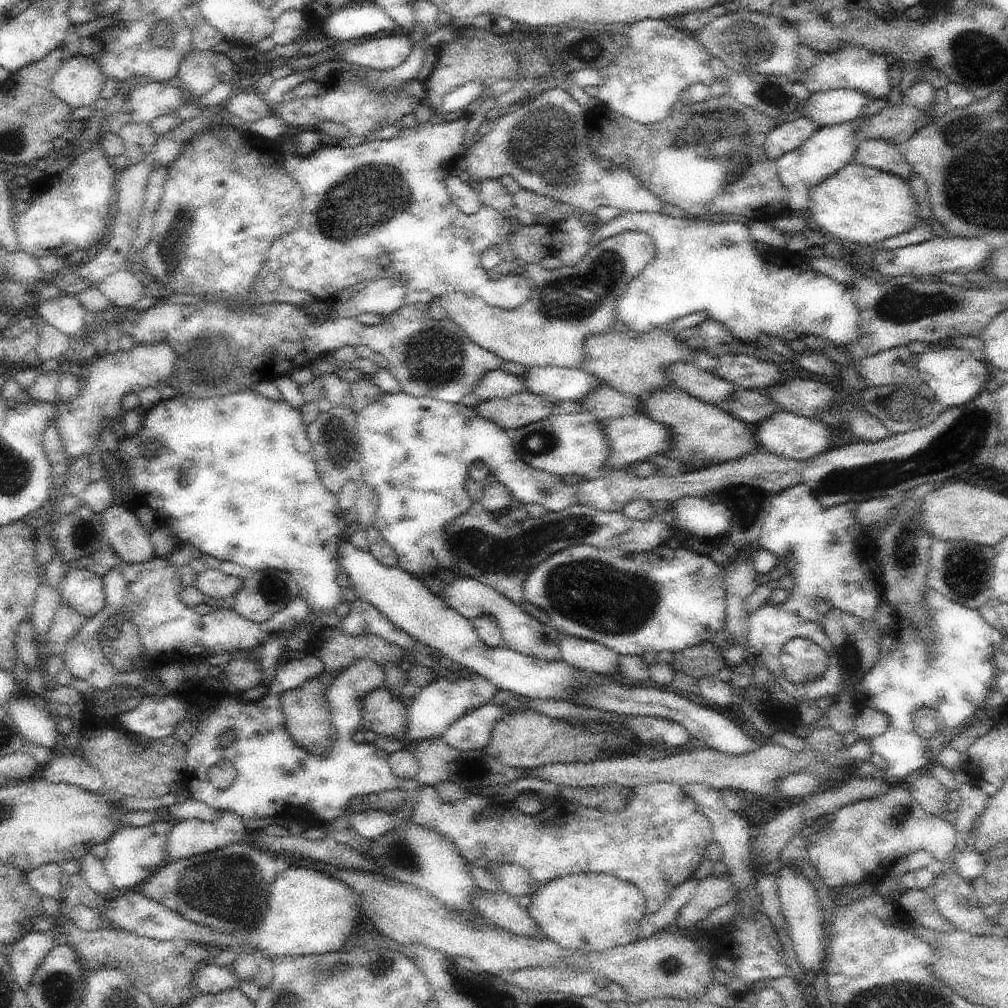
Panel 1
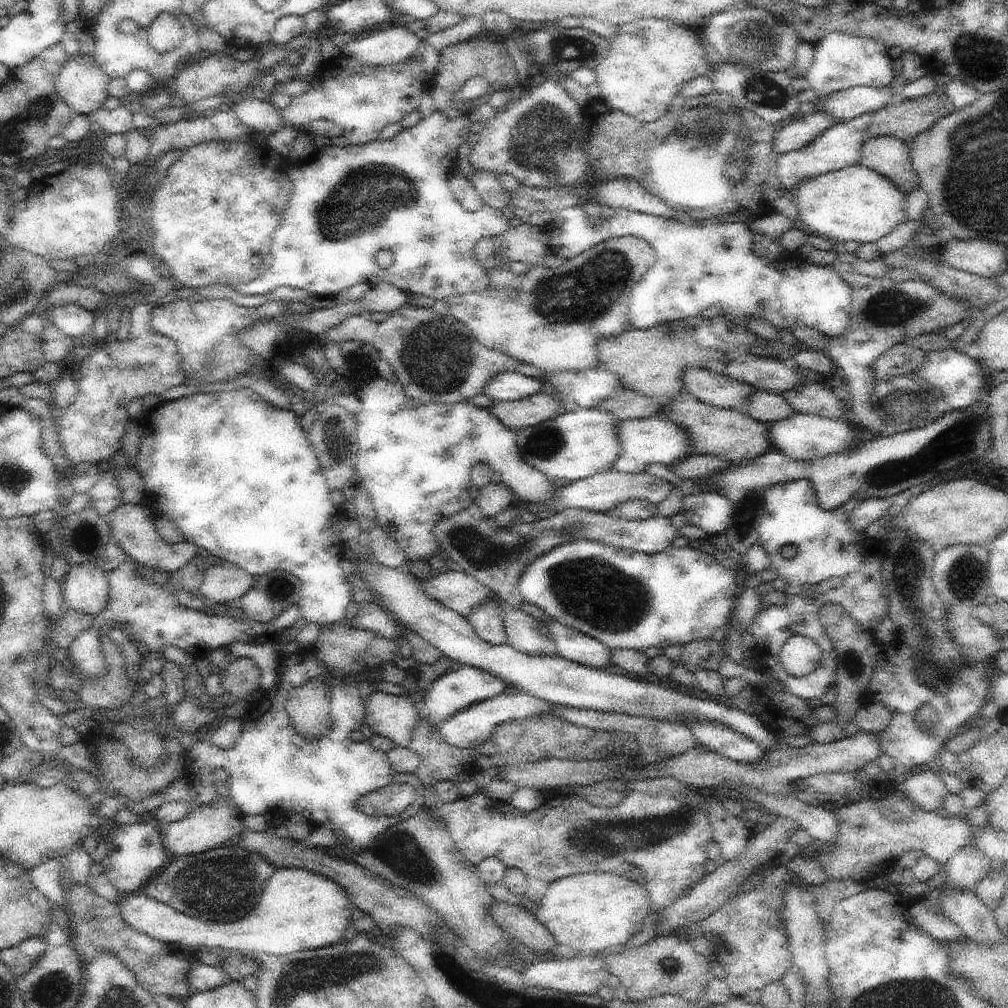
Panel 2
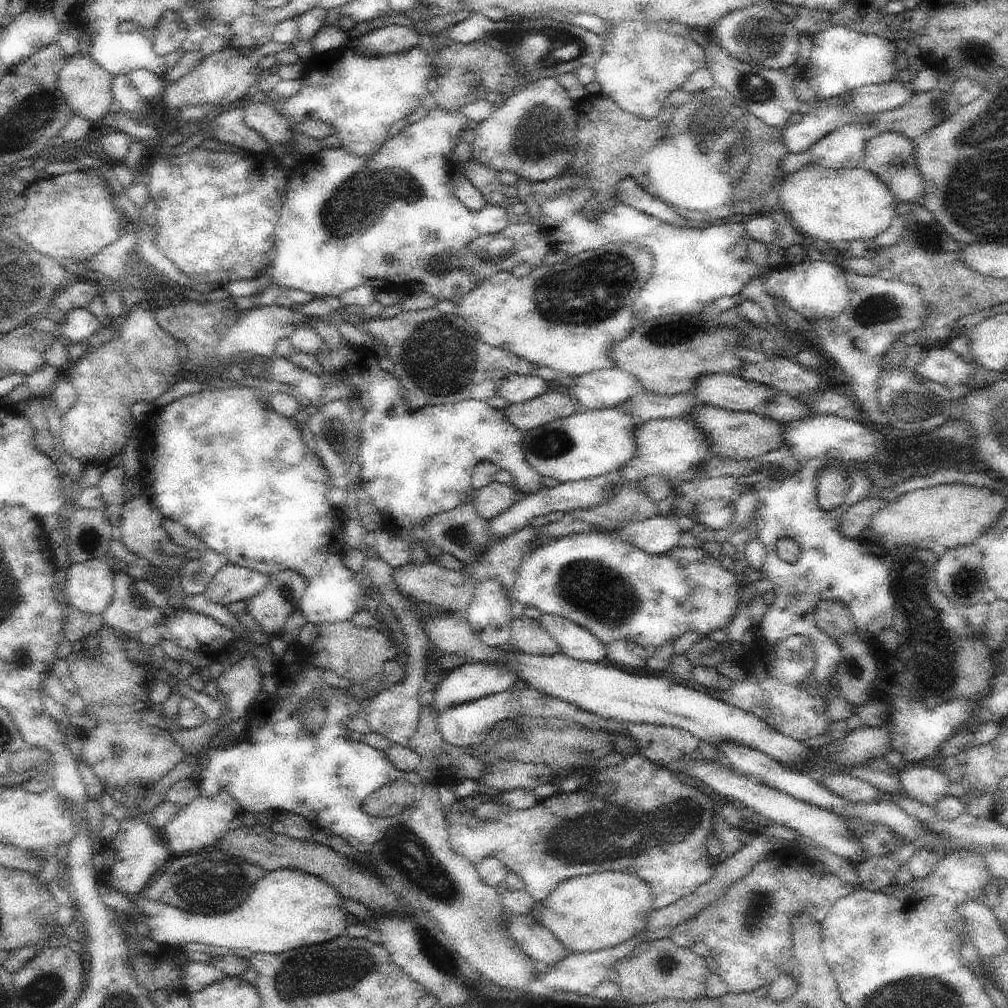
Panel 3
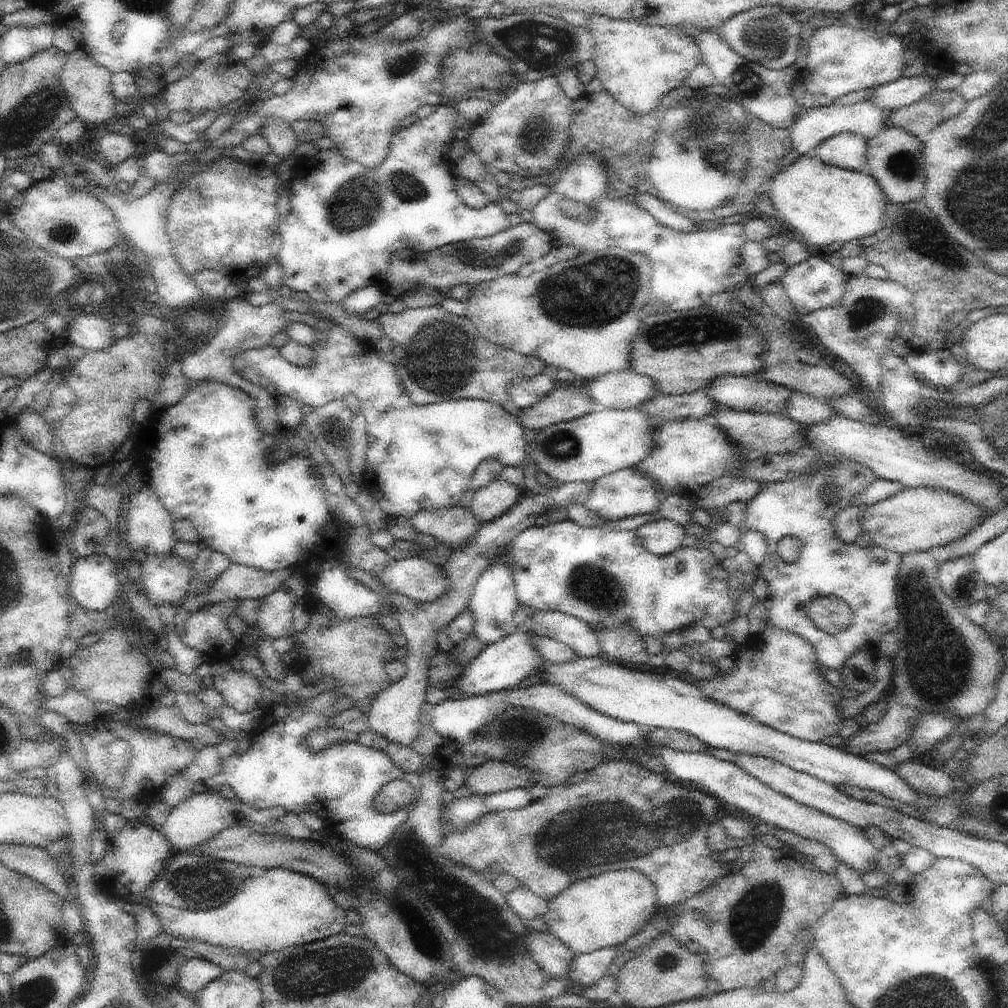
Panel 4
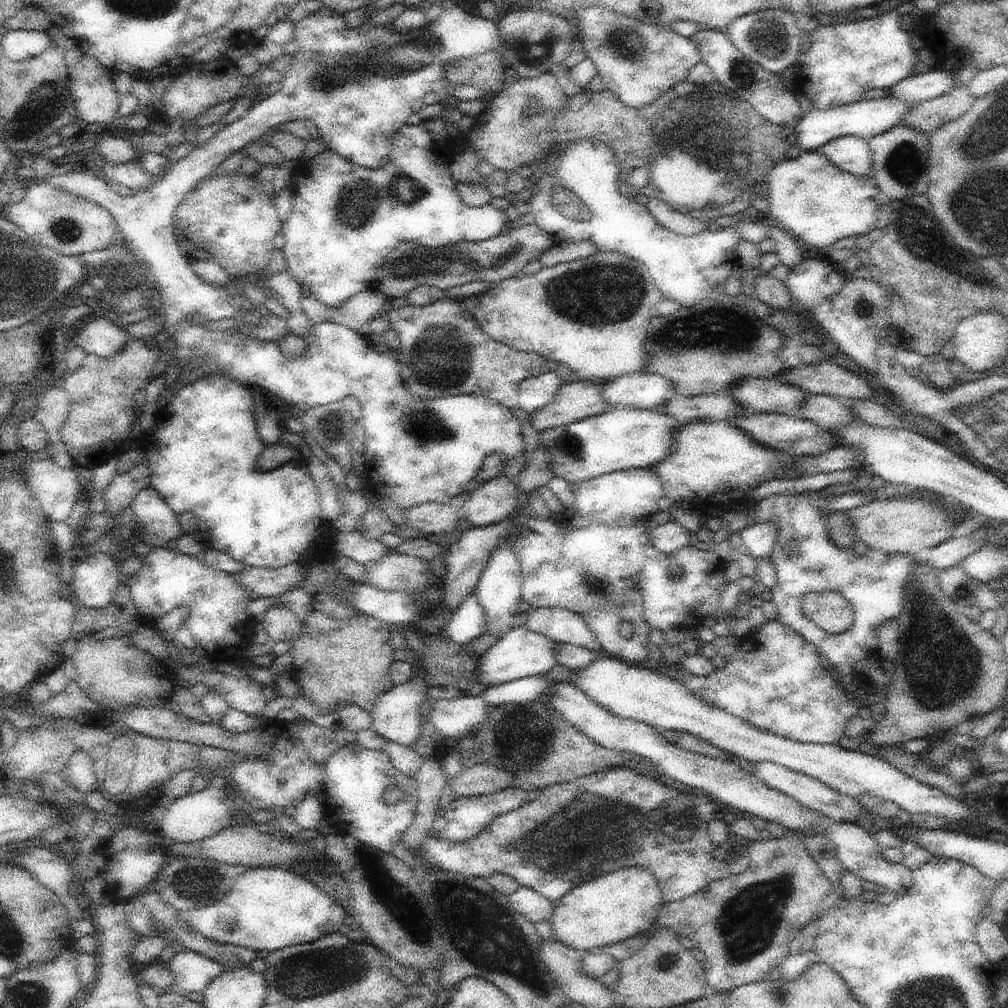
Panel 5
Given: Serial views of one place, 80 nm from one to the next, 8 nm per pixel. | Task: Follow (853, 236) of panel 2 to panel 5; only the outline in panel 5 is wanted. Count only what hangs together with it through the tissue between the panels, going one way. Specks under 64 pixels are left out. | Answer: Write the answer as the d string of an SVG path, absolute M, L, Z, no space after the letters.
M819 150L816 151L800 151L800 155L794 159L784 159L781 160L775 167L774 170L770 173L770 178L768 181L768 195L766 196L769 200L770 211L767 215L769 221L782 225L786 230L788 230L792 235L796 238L800 237L806 244L810 244L811 247L816 246L816 248L826 248L830 246L830 244L834 244L834 242L838 240L842 240L842 238L846 238L847 236L862 236L864 234L868 234L868 232L872 232L872 230L876 229L876 224L878 224L878 210L880 210L880 205L878 205L877 197L882 195L881 190L878 188L877 183L875 183L874 179L870 177L859 177L837 166L834 166Z

